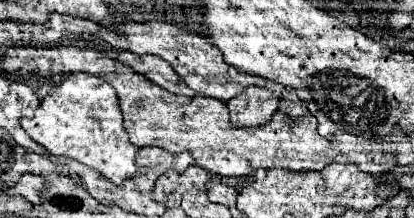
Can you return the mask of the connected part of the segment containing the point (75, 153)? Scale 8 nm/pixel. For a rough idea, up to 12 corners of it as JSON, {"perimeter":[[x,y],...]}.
{"perimeter":[[74,73],[20,125],[50,155],[134,175],[112,85]]}

